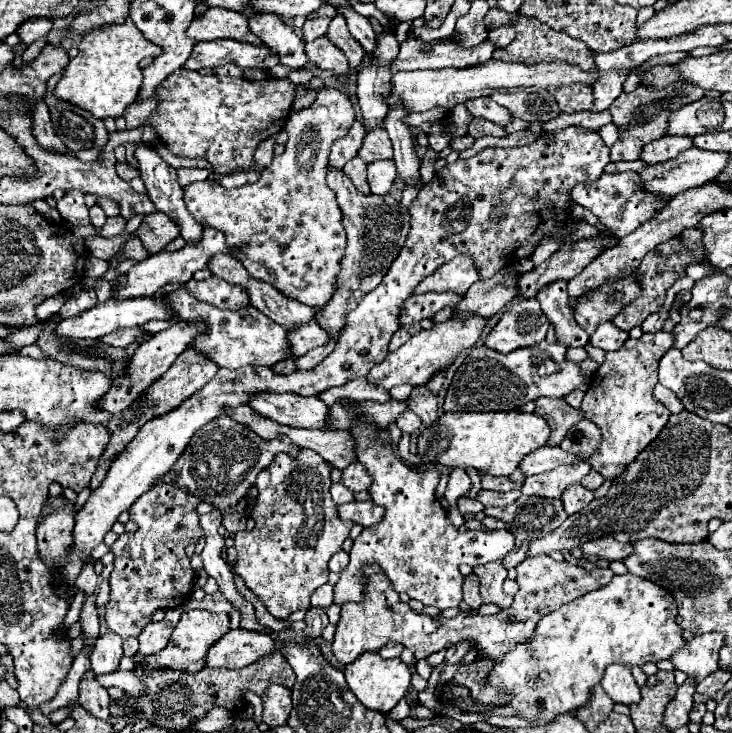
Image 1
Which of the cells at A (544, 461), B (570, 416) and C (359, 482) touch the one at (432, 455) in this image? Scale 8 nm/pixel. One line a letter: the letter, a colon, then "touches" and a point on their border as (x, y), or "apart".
A: touches (530, 453)
B: touches (547, 423)
C: apart

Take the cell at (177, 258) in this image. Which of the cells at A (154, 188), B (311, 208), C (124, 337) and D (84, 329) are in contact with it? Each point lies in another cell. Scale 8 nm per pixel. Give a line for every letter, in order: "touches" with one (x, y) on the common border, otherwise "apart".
A: touches (200, 237)
B: touches (222, 232)
C: apart
D: touches (130, 298)

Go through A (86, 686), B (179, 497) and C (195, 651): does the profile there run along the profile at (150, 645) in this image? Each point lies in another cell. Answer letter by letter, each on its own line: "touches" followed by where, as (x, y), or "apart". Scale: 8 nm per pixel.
A: apart
B: touches (144, 627)
C: touches (167, 642)

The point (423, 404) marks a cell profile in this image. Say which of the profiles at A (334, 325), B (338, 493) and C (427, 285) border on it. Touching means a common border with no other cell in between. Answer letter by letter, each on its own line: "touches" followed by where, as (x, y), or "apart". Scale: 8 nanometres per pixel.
A: apart
B: apart
C: apart

